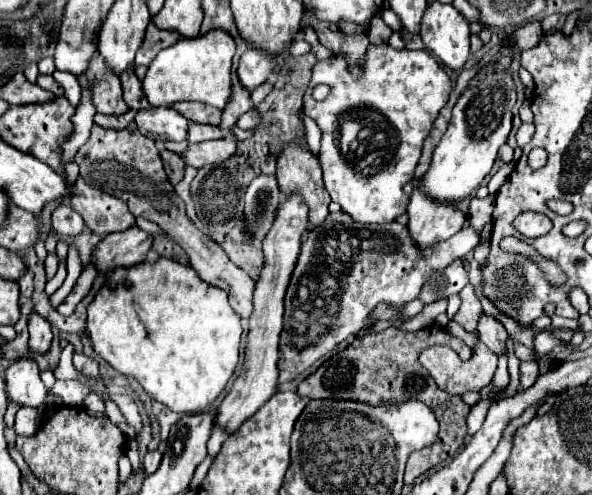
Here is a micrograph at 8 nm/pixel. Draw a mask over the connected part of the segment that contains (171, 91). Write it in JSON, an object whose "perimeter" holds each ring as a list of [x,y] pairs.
{"perimeter":[[[224,30],[200,34],[198,38],[184,38],[174,46],[158,52],[142,80],[142,90],[150,106],[172,106],[184,100],[198,100],[214,108],[224,108],[230,96],[230,66],[236,44]]]}

